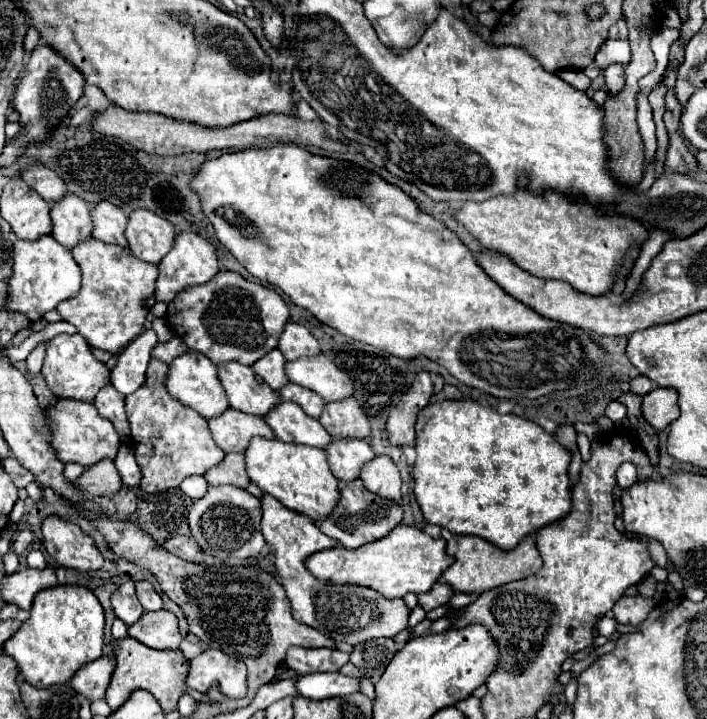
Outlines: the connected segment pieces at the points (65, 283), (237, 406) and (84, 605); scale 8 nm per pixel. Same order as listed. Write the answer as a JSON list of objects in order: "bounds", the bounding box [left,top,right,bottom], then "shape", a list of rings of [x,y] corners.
[{"bounds":[8,236,80,322],"shape":[[[42,236],[36,242],[18,240],[14,244],[14,276],[10,280],[8,308],[26,314],[32,322],[54,310],[62,300],[74,298],[80,292],[80,268],[72,252],[58,244],[52,236]]]},{"bounds":[218,362,282,418],"shape":[[[228,362],[218,366],[218,376],[228,394],[230,408],[234,410],[264,418],[276,404],[282,402],[276,390],[254,378],[250,366]]]},{"bounds":[4,584,104,688],"shape":[[[58,584],[38,592],[30,608],[30,618],[20,630],[6,640],[4,652],[18,662],[18,670],[26,682],[36,688],[68,682],[76,670],[102,656],[104,610],[98,598],[80,584]]]}]

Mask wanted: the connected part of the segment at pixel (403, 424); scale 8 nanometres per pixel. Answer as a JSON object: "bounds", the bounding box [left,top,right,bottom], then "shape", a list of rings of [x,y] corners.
{"bounds":[386,370,432,446],"shape":[[[426,370],[416,374],[414,384],[410,390],[402,396],[402,400],[392,408],[386,430],[390,434],[390,442],[394,446],[414,446],[414,424],[416,424],[416,414],[428,404],[432,396],[432,380]]]}

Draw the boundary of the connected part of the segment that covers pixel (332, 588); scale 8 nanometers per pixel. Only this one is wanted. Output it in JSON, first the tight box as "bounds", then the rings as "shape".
{"bounds":[260,494,410,646],"shape":[[[264,494],[262,498],[262,522],[260,530],[268,542],[268,548],[274,556],[274,568],[284,586],[288,600],[292,604],[292,616],[332,638],[334,642],[346,642],[350,646],[362,644],[372,638],[394,638],[408,626],[410,608],[402,598],[384,598],[380,592],[374,592],[366,586],[350,586],[350,584],[330,584],[316,580],[306,568],[304,560],[320,550],[340,546],[336,540],[328,538],[320,532],[320,528],[306,516],[300,516],[294,510],[282,506],[276,498]]]}

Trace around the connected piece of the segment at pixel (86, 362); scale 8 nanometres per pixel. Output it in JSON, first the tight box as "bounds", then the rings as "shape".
{"bounds":[42,334,110,402],"shape":[[[58,334],[46,342],[42,376],[56,398],[72,398],[82,402],[92,402],[98,390],[110,384],[110,368],[94,358],[88,342],[80,334]]]}

